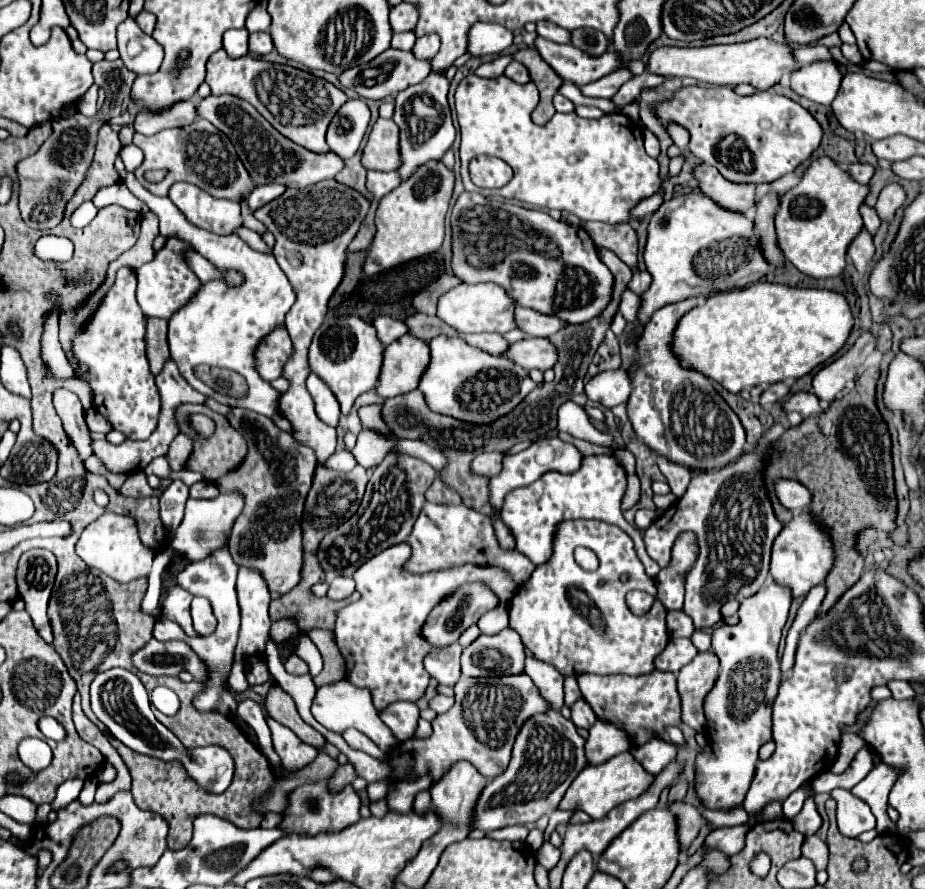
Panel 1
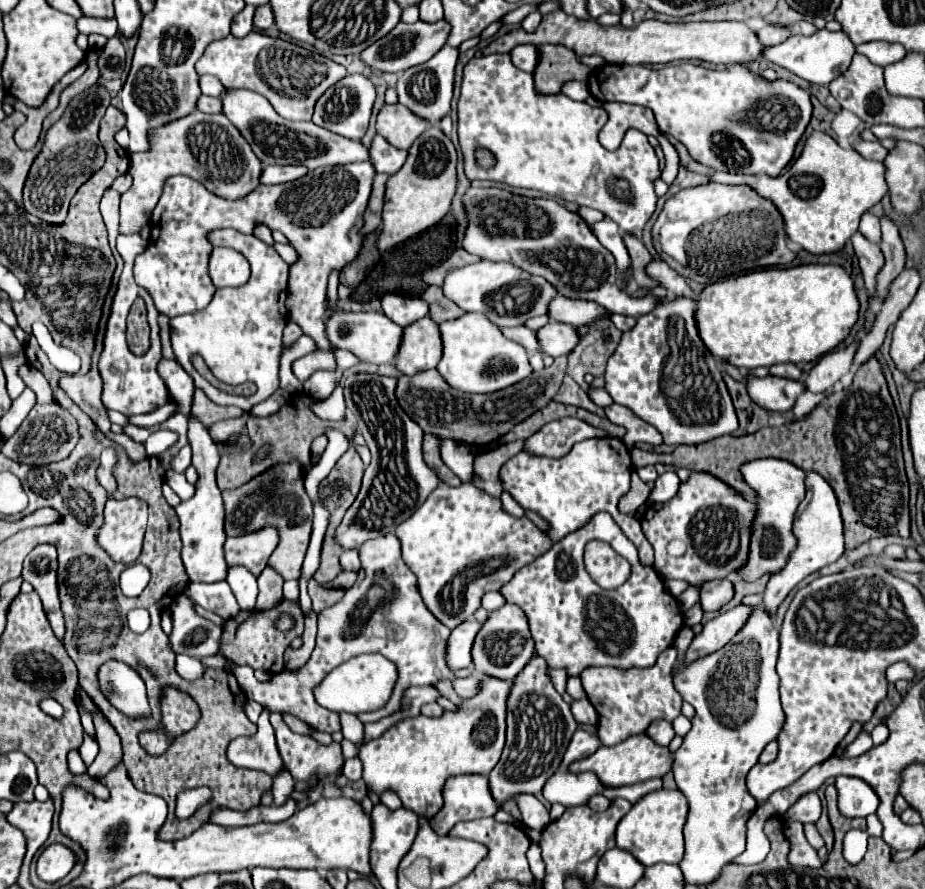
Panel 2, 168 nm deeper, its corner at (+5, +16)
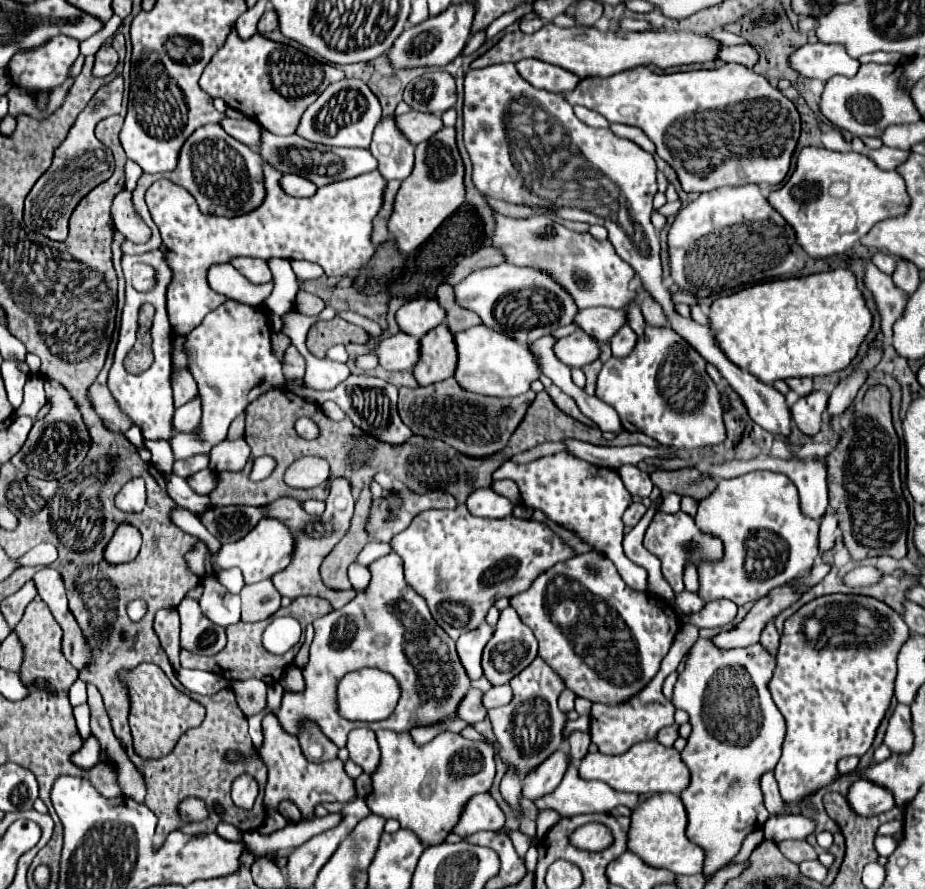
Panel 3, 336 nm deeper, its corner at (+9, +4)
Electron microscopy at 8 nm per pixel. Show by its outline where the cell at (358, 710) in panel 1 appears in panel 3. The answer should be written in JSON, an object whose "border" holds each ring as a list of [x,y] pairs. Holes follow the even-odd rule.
{"border":[[[360,668],[350,674],[346,674],[336,690],[336,704],[338,704],[338,714],[346,720],[360,720],[360,722],[378,722],[386,720],[400,698],[400,688],[394,676],[388,672],[376,670],[376,668]]]}

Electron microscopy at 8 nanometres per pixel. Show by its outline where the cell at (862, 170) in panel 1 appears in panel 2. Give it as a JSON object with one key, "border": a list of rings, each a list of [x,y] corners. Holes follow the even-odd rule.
{"border":[[[874,140],[874,142],[858,142],[856,146],[856,152],[860,152],[862,156],[866,156],[866,158],[870,158],[870,160],[884,160],[886,158],[886,154],[888,154],[888,150],[878,142],[878,140]]]}

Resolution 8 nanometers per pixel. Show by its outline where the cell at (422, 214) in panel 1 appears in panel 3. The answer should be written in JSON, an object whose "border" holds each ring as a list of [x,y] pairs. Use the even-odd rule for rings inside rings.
{"border":[[[442,128],[430,140],[416,146],[414,170],[402,182],[394,200],[394,212],[388,220],[388,232],[394,236],[396,248],[402,254],[418,248],[464,202],[464,164],[454,136],[454,128]]]}

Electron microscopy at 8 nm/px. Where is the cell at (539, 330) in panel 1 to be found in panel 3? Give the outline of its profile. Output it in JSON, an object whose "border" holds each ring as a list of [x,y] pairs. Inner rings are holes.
{"border":[[[586,308],[574,316],[574,324],[588,332],[596,342],[606,342],[614,336],[614,332],[626,322],[624,310],[612,308]]]}

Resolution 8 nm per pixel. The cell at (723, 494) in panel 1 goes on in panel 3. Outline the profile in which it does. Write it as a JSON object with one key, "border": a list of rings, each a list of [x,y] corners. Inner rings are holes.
{"border":[[[676,512],[676,514],[656,514],[644,534],[644,546],[648,552],[652,552],[656,558],[660,558],[662,562],[662,574],[664,578],[670,582],[674,592],[684,590],[684,568],[688,562],[700,564],[702,560],[706,562],[716,562],[720,560],[722,554],[722,540],[718,540],[716,536],[710,536],[710,532],[702,532],[698,528],[698,524],[694,522],[694,518],[686,512]]]}

